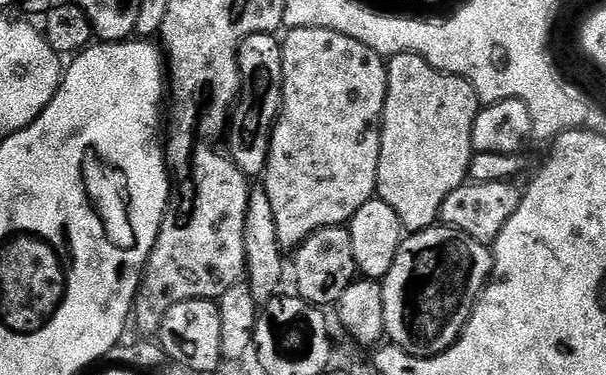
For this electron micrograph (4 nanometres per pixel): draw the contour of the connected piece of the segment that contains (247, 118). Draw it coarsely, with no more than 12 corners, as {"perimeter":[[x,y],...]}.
{"perimeter":[[252,34],[239,47],[239,101],[227,156],[264,175],[281,110],[281,42]]}

